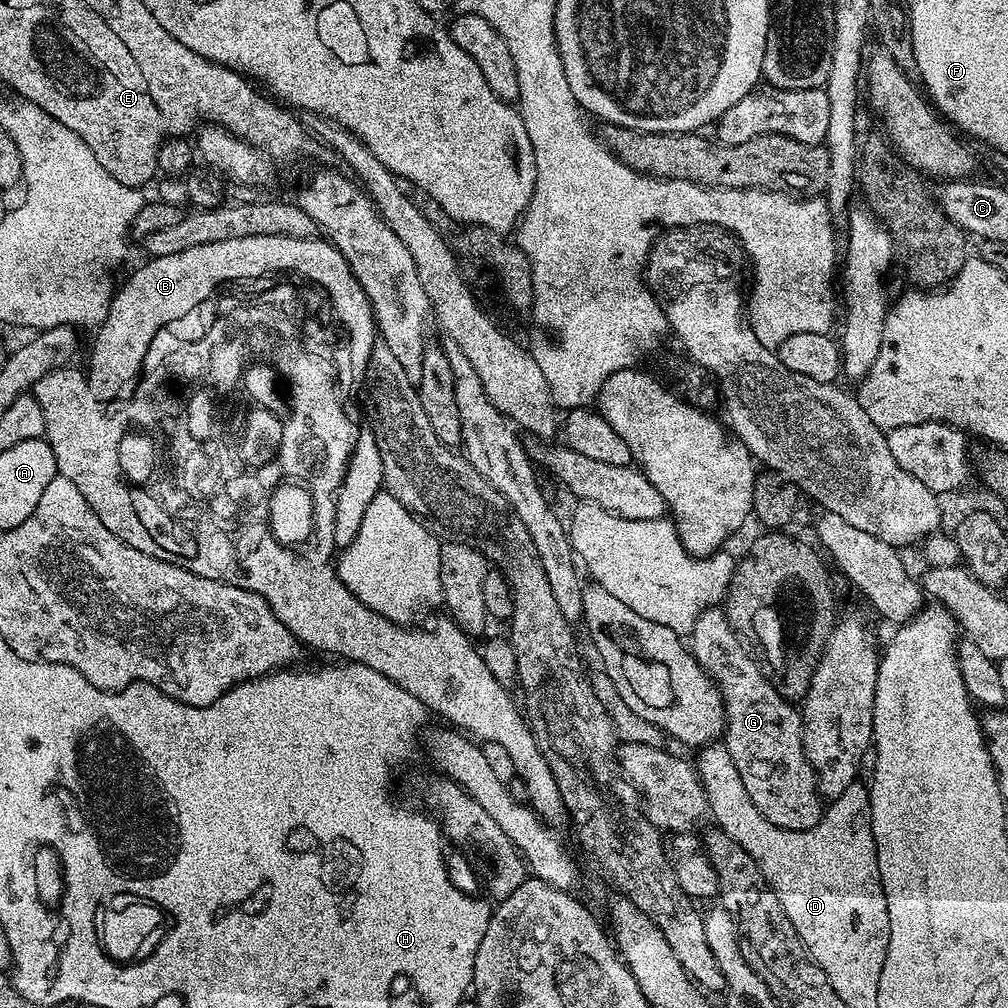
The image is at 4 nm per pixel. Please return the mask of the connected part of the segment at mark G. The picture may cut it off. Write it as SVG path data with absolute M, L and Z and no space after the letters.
M709 606L694 622L690 633L690 651L692 657L700 663L709 680L720 689L720 699L724 705L723 747L728 750L728 757L738 770L738 778L742 778L742 786L746 786L746 794L750 794L750 802L758 806L758 810L771 824L785 828L791 832L807 832L816 827L822 815L822 804L816 797L818 777L804 756L804 744L800 740L802 716L791 708L785 697L779 696L776 687L764 675L764 669L757 657L748 652L745 641L741 639L735 628L728 622L728 615L723 607Z

